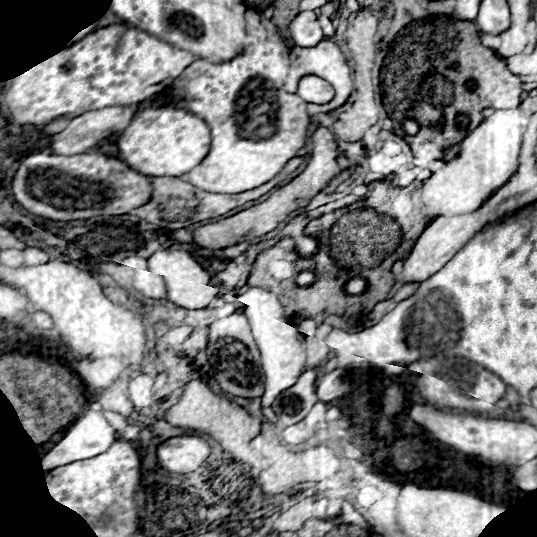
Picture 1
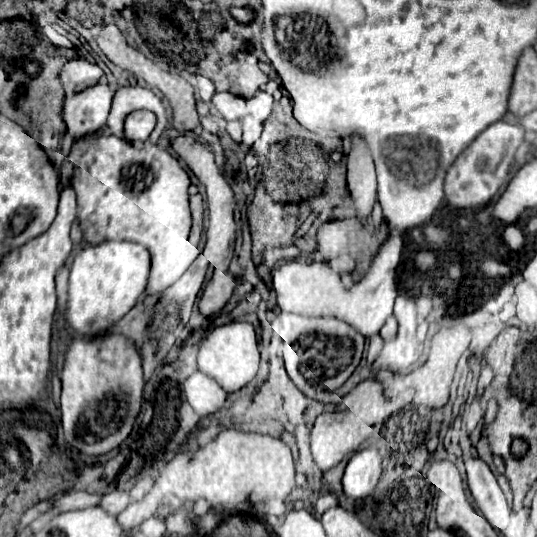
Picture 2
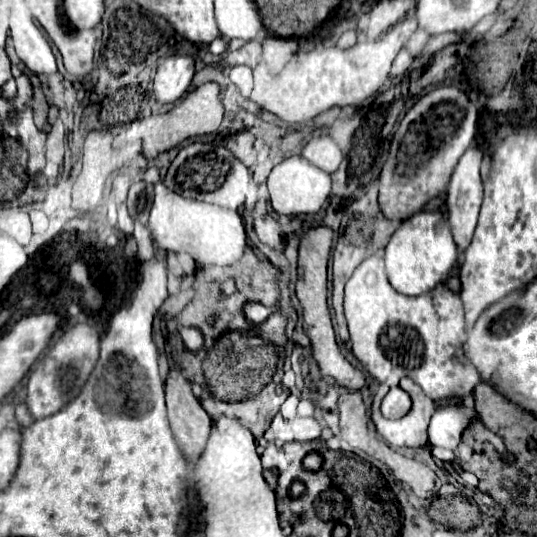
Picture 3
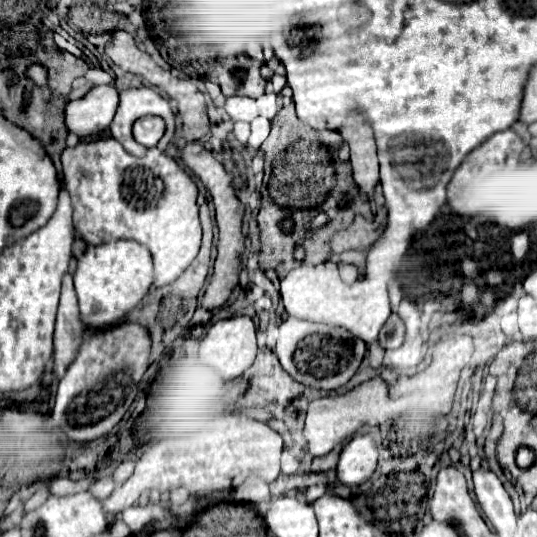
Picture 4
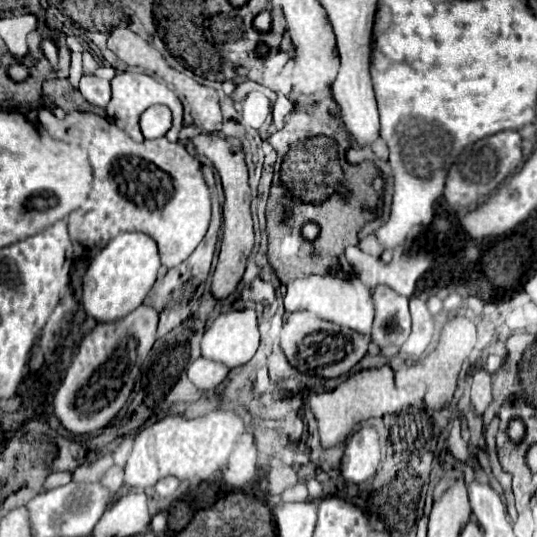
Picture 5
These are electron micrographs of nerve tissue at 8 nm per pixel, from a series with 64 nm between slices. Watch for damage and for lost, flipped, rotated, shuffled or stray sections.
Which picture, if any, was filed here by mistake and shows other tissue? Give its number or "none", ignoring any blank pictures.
none

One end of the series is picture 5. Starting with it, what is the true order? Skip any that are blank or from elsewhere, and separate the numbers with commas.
5, 1, 3, 4, 2

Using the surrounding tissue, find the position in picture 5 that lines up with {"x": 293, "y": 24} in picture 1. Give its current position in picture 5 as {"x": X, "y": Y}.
{"x": 85, "y": 103}

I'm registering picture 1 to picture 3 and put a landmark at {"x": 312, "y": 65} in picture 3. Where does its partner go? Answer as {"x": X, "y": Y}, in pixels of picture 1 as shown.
{"x": 82, "y": 340}

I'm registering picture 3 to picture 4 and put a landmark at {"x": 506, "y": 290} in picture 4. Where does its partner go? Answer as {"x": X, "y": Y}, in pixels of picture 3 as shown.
{"x": 43, "y": 252}

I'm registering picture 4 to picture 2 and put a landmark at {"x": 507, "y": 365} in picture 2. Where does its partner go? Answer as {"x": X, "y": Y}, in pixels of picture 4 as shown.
{"x": 509, "y": 379}

